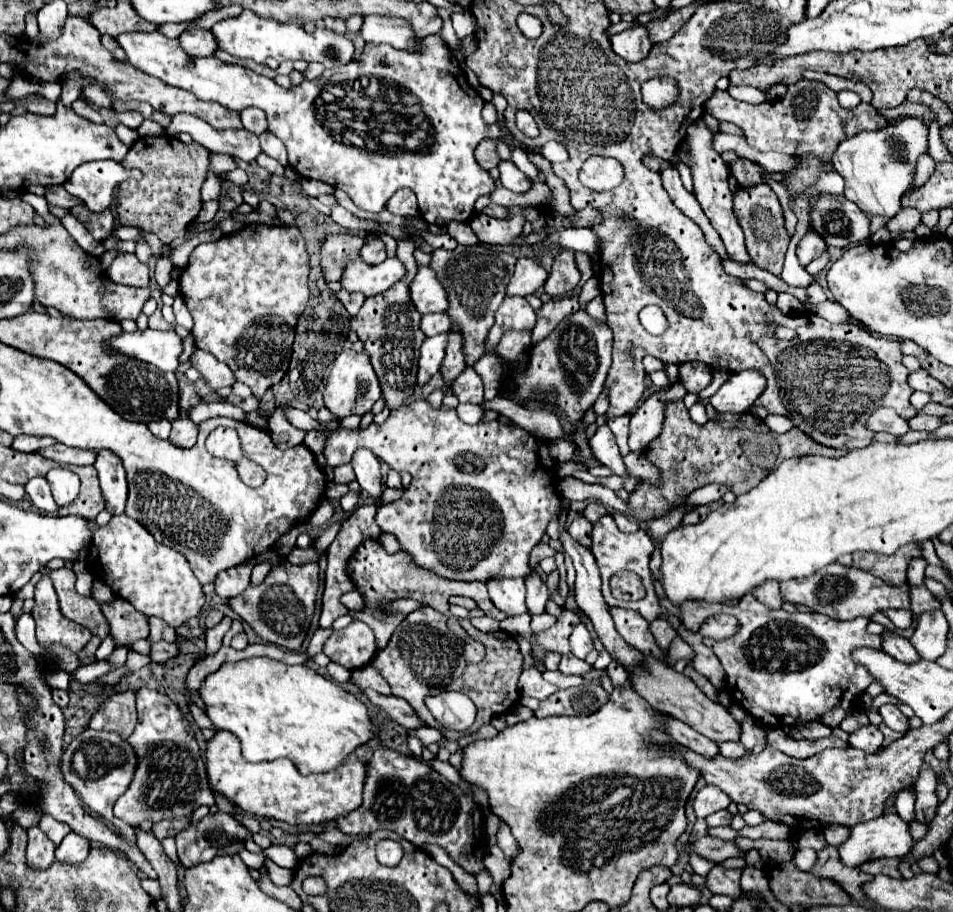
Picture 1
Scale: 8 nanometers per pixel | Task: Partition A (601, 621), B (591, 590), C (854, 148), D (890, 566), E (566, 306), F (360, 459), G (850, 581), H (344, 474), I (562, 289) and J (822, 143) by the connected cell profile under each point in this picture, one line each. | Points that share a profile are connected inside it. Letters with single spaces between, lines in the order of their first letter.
A B
C
D
E
F
G
H
I
J

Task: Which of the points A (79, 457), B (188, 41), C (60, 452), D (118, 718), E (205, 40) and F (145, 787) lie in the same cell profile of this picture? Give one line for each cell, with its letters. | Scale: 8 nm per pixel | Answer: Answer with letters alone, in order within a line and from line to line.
A C
B E
D
F

